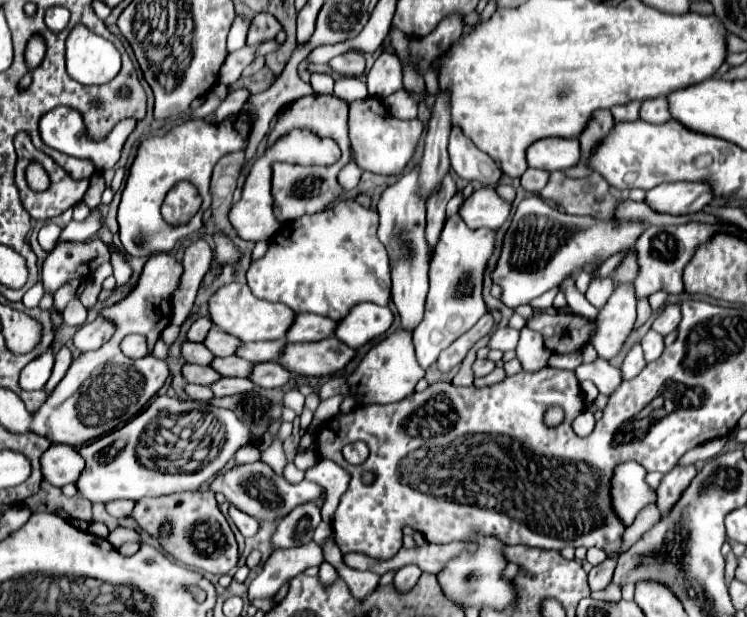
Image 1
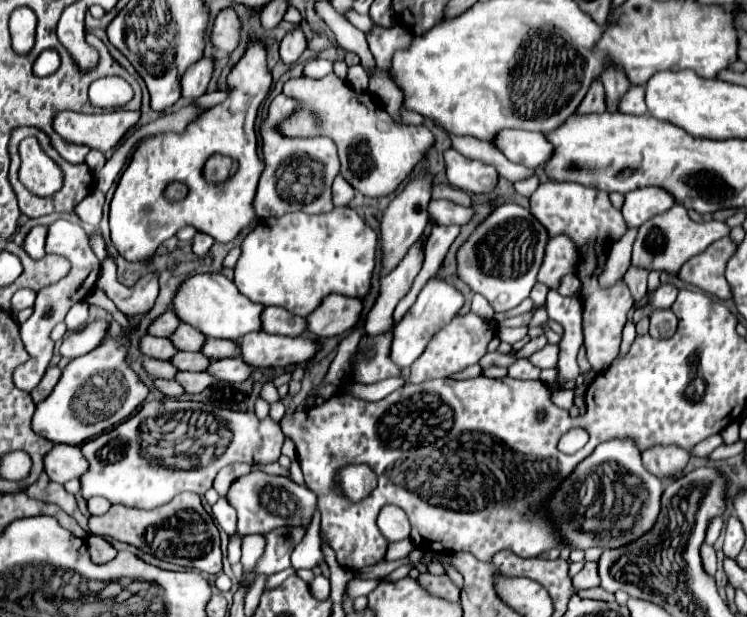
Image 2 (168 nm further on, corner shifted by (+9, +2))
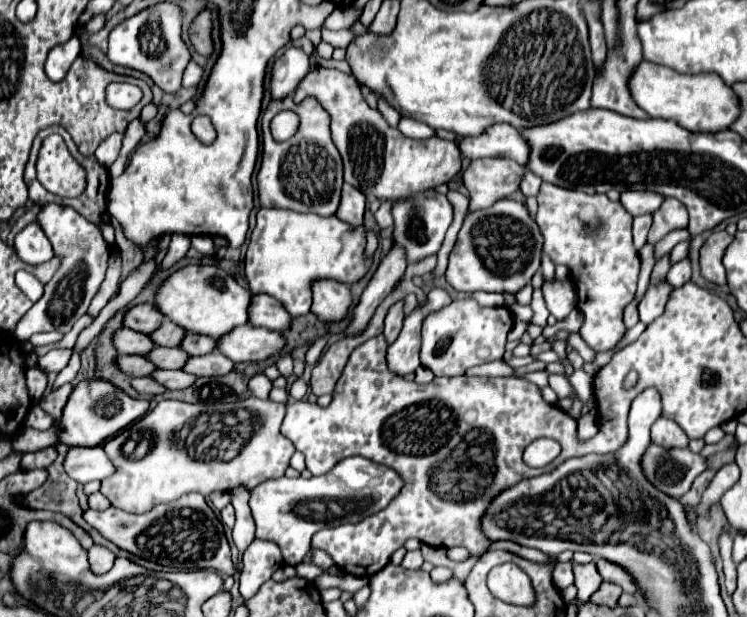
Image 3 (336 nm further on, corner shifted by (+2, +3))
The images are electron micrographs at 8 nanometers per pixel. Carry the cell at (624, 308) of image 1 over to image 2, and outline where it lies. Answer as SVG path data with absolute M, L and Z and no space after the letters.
M628 229L626 235L618 243L614 243L608 263L606 263L606 269L600 277L602 285L614 285L624 277L626 269L630 267L630 253L632 253L632 243L634 243L636 233L638 233L636 229Z

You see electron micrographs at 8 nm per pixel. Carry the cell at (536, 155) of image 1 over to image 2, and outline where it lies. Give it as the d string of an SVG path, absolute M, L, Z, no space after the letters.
M502 129L502 133L494 137L492 145L500 149L506 159L530 169L544 165L554 151L552 145L546 141L544 133L530 133L518 129Z

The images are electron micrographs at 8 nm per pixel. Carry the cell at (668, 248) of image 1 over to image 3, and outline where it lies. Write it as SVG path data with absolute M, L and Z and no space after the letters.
M665 198L663 206L653 214L653 226L649 230L649 244L657 244L661 238L665 238L669 232L687 228L685 222L685 206L679 200Z

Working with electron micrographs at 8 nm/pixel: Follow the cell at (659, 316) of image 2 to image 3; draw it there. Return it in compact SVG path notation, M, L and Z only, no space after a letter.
M665 256L665 258L661 258L661 260L655 264L653 272L651 272L651 280L659 284L659 280L663 280L663 278L667 276L669 268L671 268L671 264L669 264L669 258L667 258L667 256Z

